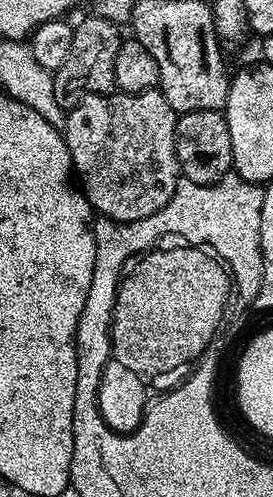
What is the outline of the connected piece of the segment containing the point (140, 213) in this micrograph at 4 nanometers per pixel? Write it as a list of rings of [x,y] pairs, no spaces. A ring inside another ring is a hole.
[[[158,88],[142,94],[93,94],[80,100],[80,104],[67,113],[64,137],[70,153],[70,165],[95,215],[111,218],[114,222],[135,222],[160,212],[160,208],[172,200],[180,185],[174,143],[178,119],[179,115]]]

